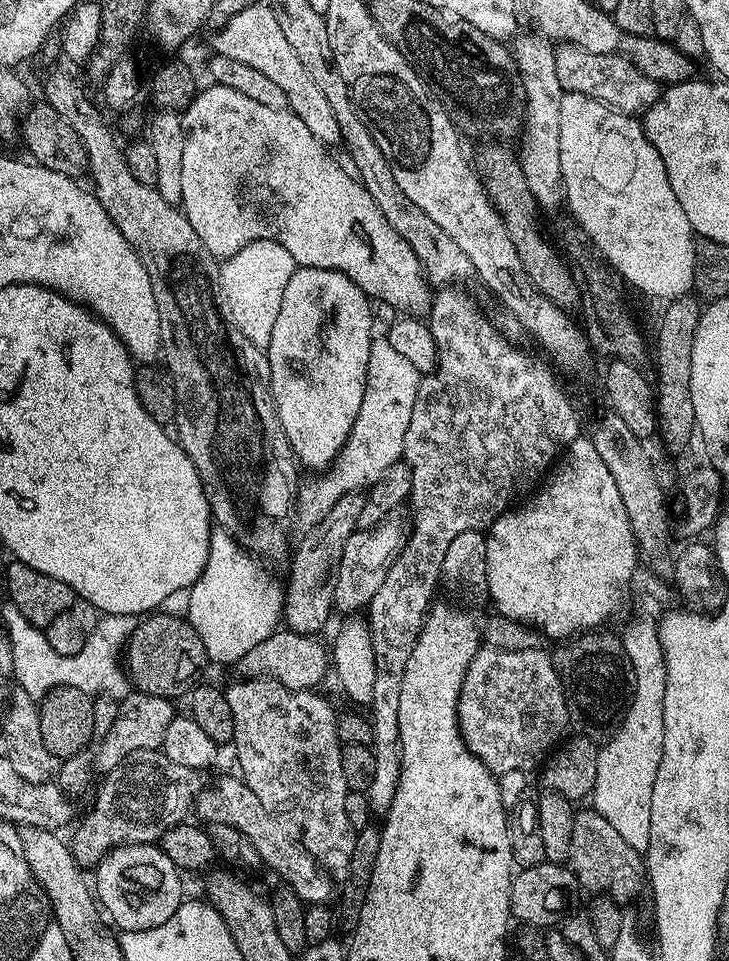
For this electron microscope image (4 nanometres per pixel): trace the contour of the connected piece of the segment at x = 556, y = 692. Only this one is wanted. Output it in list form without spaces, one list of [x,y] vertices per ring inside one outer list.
[[[481,647],[464,674],[456,714],[460,733],[468,748],[496,776],[511,770],[535,771],[565,737],[571,723],[563,684],[555,663],[549,653],[547,656],[540,648],[506,651]]]

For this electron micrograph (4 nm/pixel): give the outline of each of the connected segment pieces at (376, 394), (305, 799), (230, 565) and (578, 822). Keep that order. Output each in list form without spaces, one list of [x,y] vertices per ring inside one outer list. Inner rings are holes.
[[[387,338],[373,339],[366,374],[366,394],[362,394],[362,406],[358,410],[358,418],[354,418],[348,440],[330,467],[321,471],[317,480],[299,489],[298,516],[305,520],[305,525],[319,522],[342,497],[369,489],[377,482],[382,470],[401,459],[406,426],[410,422],[410,410],[414,408],[421,379],[422,373],[412,365],[410,358],[402,358]]]
[[[251,677],[240,678],[237,684],[227,685],[226,695],[230,702],[230,714],[234,718],[234,734],[232,740],[236,744],[236,760],[240,763],[239,775],[244,783],[250,786],[250,790],[254,790],[254,794],[258,794],[258,802],[262,802],[262,806],[266,806],[266,810],[270,810],[270,814],[276,817],[281,824],[287,826],[294,833],[300,845],[308,851],[321,868],[329,874],[342,874],[346,871],[350,864],[350,854],[353,853],[356,832],[350,826],[350,818],[346,818],[346,794],[349,786],[344,780],[342,774],[342,758],[340,757],[340,749],[342,747],[340,739],[336,737],[336,712],[331,708],[322,697],[319,691],[309,690],[306,688],[287,688],[282,686],[282,682],[271,680],[268,677]]]
[[[213,535],[210,554],[198,582],[187,589],[188,612],[186,619],[202,638],[205,657],[216,664],[235,665],[258,642],[266,642],[270,634],[282,624],[284,595],[257,563],[251,552],[244,551],[233,536]]]
[[[585,806],[579,809],[574,818],[574,828],[570,830],[570,854],[566,861],[576,875],[576,883],[588,894],[603,894],[617,902],[632,900],[646,884],[646,860],[641,853],[627,845],[618,835],[618,830],[602,818],[596,809]]]

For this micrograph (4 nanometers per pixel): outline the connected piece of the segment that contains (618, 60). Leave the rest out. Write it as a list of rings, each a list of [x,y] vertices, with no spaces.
[[[560,44],[555,53],[558,82],[564,92],[586,94],[586,98],[594,98],[615,112],[630,117],[647,112],[662,95],[661,85],[619,54],[590,54],[576,44]]]

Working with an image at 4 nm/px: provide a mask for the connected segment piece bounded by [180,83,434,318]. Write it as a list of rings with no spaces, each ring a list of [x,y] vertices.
[[[213,83],[211,87],[205,92],[204,89],[197,91],[182,112],[184,145],[182,146],[182,198],[180,204],[184,217],[190,222],[190,226],[194,226],[194,234],[198,234],[198,238],[204,243],[204,249],[214,258],[227,258],[233,256],[242,246],[255,240],[277,240],[279,244],[286,246],[286,250],[290,250],[294,262],[299,267],[329,268],[335,272],[346,274],[373,301],[386,302],[390,306],[394,306],[397,313],[400,314],[417,318],[423,317],[433,307],[434,301],[428,297],[430,285],[428,279],[424,277],[422,266],[418,262],[414,250],[410,250],[410,246],[406,246],[406,242],[397,234],[394,226],[390,226],[390,222],[386,222],[386,218],[382,218],[382,210],[378,210],[378,206],[374,206],[374,198],[370,198],[368,191],[360,185],[359,179],[349,169],[348,173],[324,149],[327,147],[308,129],[306,122],[302,122],[302,118],[298,118],[296,113],[287,107],[284,107],[285,109],[271,108],[270,105],[264,104],[263,99],[248,97],[226,85]]]

